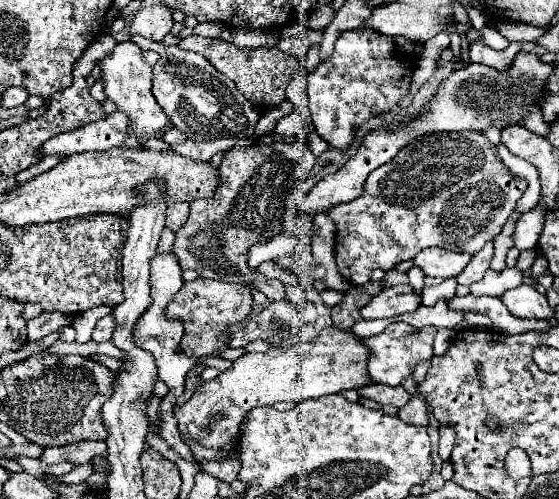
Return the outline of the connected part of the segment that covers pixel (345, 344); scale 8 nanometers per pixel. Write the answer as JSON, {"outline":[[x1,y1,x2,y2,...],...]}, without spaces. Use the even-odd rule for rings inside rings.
{"outline":[[325,327,311,343,275,347,267,353,245,353,233,361,233,367,219,373,219,377,207,381,199,391,195,391,187,403,173,409,179,431,191,435,205,447,227,445,239,435,239,421,257,405,279,401,299,403,305,399,373,385,373,379,367,371,369,357,369,347,361,337,337,327],[215,413,221,413,223,417,211,423,211,415]]}

